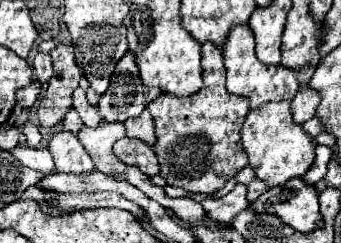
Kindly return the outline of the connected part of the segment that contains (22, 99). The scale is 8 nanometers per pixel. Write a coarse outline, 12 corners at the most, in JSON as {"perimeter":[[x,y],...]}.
{"perimeter":[[31,82],[17,92],[21,108],[35,106],[41,82]]}

